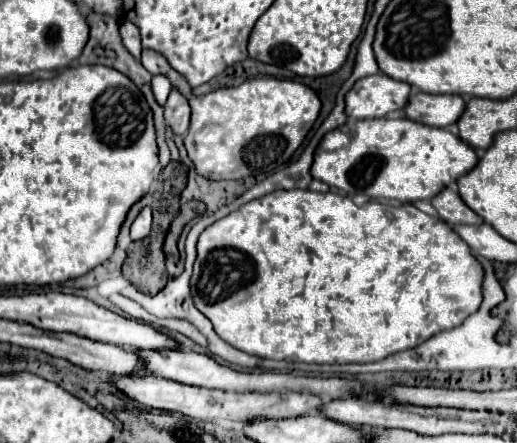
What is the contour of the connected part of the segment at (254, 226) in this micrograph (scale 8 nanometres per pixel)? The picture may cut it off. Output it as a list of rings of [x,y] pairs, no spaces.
[[[276,190],[260,200],[244,204],[240,210],[208,226],[198,240],[198,258],[192,274],[192,298],[196,308],[212,322],[214,330],[234,348],[250,352],[254,356],[288,360],[288,362],[310,362],[310,364],[346,364],[346,362],[378,362],[390,354],[410,350],[430,336],[460,326],[470,314],[482,304],[482,280],[484,268],[472,256],[468,244],[438,216],[428,216],[412,204],[390,206],[380,202],[366,202],[356,206],[350,198],[334,192],[312,192],[312,190]]]

